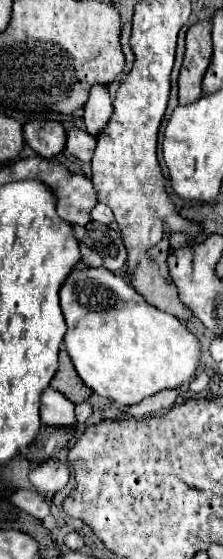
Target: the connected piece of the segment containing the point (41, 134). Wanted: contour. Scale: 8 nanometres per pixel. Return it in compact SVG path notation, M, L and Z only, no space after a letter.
M31 121L23 127L25 143L41 157L51 159L65 149L65 129L57 121Z

